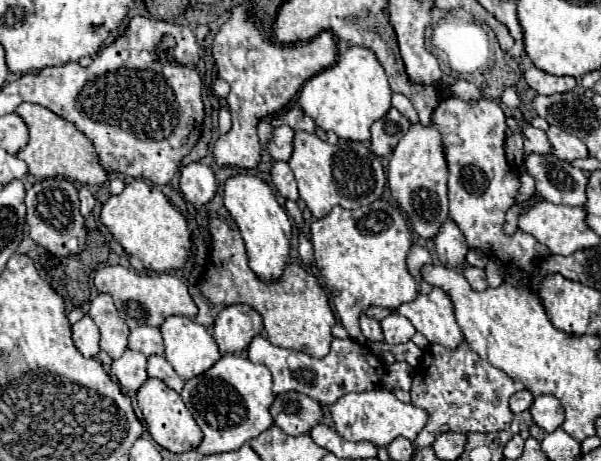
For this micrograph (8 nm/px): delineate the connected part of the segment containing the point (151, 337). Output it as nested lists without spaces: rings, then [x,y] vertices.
[[[137,327],[129,335],[129,349],[143,355],[163,355],[163,337],[157,327]]]

